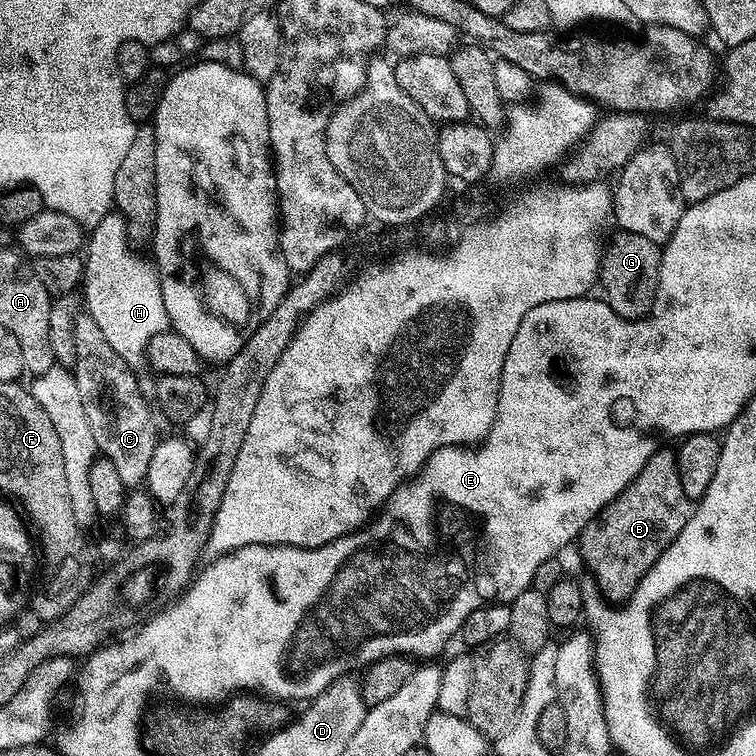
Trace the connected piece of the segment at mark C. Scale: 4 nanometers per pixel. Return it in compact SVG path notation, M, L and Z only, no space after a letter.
M87 312L86 320L75 320L74 338L76 360L72 373L99 455L114 462L124 485L143 485L148 479L150 457L154 455L158 435L140 392L137 373L109 344L101 321Z

